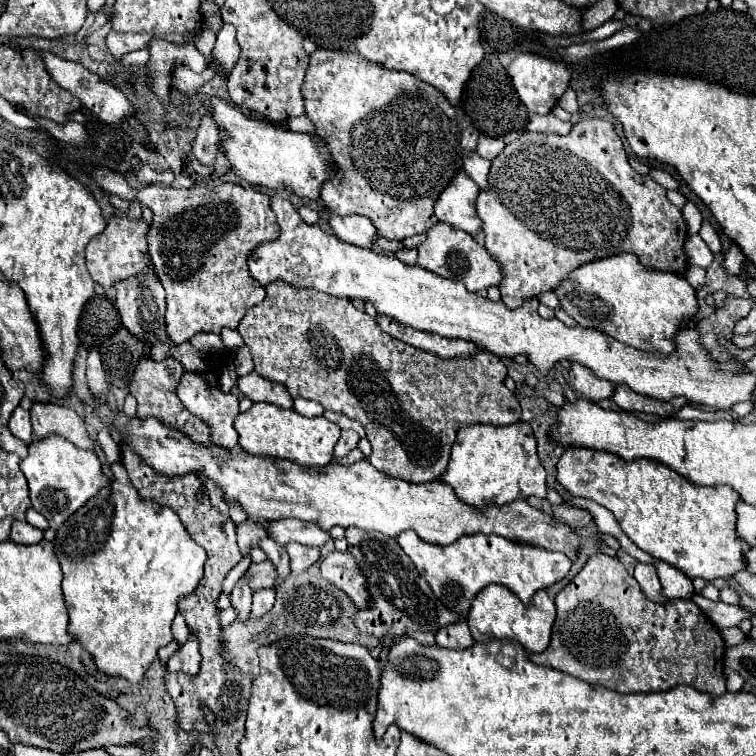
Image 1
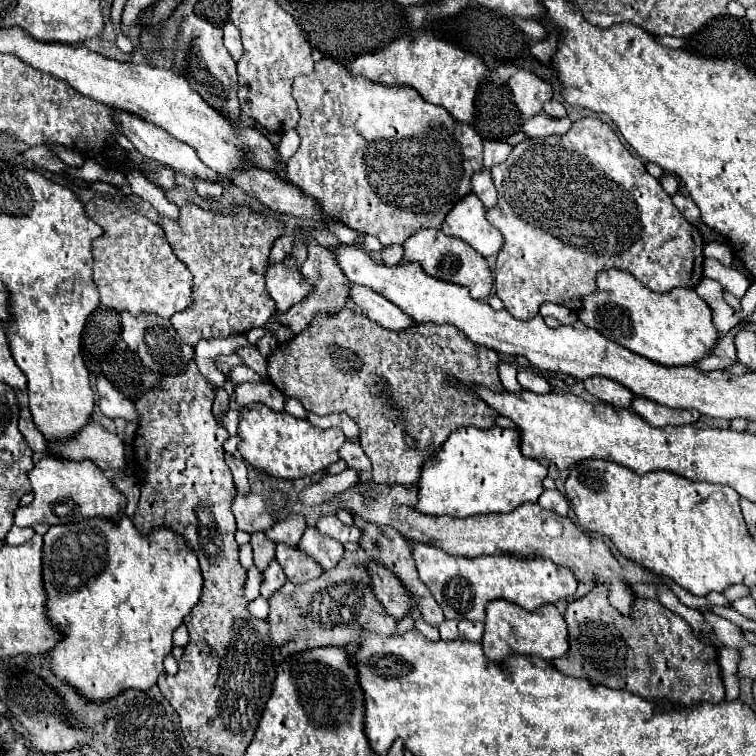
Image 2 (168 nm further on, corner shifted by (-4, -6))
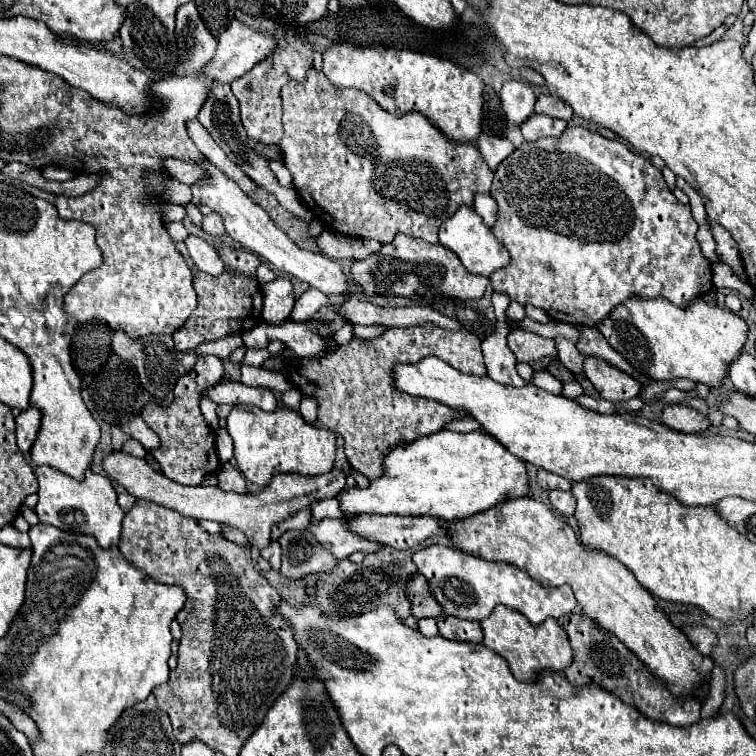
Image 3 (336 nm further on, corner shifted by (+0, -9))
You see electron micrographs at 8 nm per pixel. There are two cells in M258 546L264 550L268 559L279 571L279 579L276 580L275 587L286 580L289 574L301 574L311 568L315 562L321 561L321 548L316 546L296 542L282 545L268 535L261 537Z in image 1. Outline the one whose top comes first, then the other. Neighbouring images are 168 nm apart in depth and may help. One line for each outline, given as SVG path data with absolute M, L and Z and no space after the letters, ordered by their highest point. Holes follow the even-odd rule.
M267 535L266 537L261 537L258 546L264 550L268 559L276 565L277 571L279 571L279 579L275 583L275 587L277 587L291 574L289 555L285 545L279 544L279 542Z
M291 542L286 544L285 548L289 555L291 574L301 574L311 568L315 562L321 561L320 547Z

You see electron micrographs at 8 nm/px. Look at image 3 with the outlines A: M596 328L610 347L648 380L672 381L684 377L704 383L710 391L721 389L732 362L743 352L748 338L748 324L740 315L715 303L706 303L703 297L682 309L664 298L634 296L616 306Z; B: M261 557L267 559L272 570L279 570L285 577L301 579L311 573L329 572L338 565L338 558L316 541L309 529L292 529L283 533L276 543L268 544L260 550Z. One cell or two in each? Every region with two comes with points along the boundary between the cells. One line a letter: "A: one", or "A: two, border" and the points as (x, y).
A: one
B: two, border (276, 543), (280, 548), (279, 569)

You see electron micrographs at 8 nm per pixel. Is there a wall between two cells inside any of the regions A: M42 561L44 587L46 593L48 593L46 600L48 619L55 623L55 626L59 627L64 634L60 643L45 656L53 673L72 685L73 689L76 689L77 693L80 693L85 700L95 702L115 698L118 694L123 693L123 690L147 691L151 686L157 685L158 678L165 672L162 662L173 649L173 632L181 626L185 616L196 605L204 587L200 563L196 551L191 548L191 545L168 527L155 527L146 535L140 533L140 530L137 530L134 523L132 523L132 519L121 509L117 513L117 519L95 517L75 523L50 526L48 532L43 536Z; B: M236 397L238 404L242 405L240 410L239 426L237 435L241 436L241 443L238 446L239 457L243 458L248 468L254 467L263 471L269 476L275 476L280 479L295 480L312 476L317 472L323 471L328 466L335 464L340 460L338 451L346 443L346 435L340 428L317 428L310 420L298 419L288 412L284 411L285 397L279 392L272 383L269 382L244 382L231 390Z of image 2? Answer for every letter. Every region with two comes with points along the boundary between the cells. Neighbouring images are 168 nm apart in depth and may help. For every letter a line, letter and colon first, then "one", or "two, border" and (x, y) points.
A: one
B: two, border (242, 407), (258, 402), (276, 411), (283, 411)

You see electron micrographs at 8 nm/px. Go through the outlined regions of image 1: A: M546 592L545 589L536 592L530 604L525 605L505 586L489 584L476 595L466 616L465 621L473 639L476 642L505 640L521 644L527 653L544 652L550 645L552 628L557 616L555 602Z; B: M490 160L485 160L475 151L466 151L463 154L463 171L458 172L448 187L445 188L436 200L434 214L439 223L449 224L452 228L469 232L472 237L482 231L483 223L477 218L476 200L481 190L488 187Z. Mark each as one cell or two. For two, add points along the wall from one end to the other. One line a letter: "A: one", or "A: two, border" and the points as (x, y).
A: one
B: two, border (463, 170), (472, 180), (480, 190)

